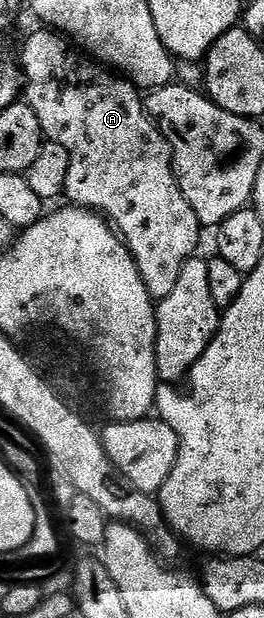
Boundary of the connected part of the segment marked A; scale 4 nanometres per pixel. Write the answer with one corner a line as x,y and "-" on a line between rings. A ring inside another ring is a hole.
47,27
40,28
40,30
40,33
33,34
23,45
21,73
25,78
25,100
27,104
33,107
33,111
37,115
37,119
43,128
44,138
53,143
61,143
61,147
65,147
65,151
69,151
71,166
69,167
69,179
67,180
66,200
71,200
68,202
72,206
89,209
102,215
114,226
118,236
123,238
123,244
133,255
145,287
156,302
161,302
165,299
165,295
172,293
173,287
181,275
181,267
185,267
185,263
190,257
196,256
198,249
195,248
199,245
199,232
201,232
197,215
193,211
193,207
189,207
189,199
185,199
183,188
179,186
179,178
175,172
175,154
171,152
165,135
156,127
155,120
148,115
144,98
131,80
118,72
112,71
110,68
96,63
94,60
84,59
80,50
68,38
58,32

